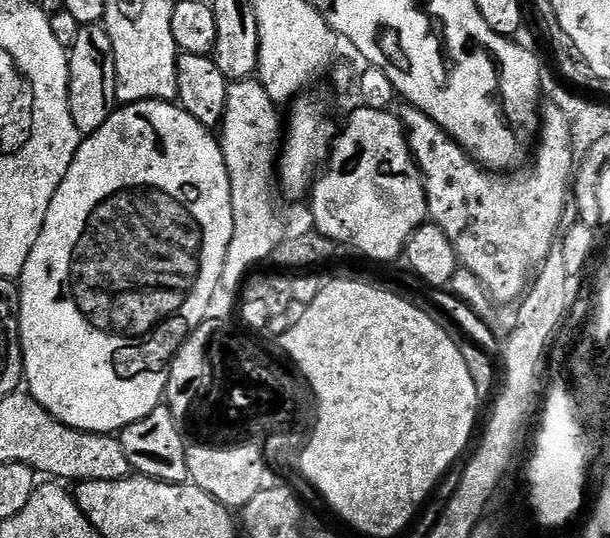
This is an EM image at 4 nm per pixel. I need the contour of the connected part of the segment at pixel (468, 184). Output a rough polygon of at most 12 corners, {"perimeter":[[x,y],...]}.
{"perimeter":[[542,109],[524,176],[496,178],[433,118],[397,115],[430,223],[492,301],[523,300],[577,172]]}

